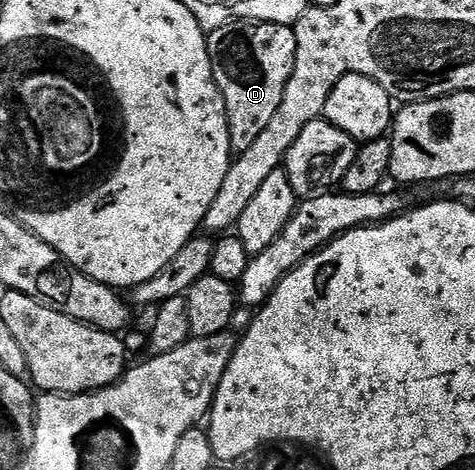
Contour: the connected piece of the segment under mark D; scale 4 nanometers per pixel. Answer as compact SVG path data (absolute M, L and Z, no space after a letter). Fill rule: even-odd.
M234 22L208 33L213 77L227 110L229 147L234 153L246 152L267 130L275 110L283 102L283 90L295 70L297 43L287 24Z

